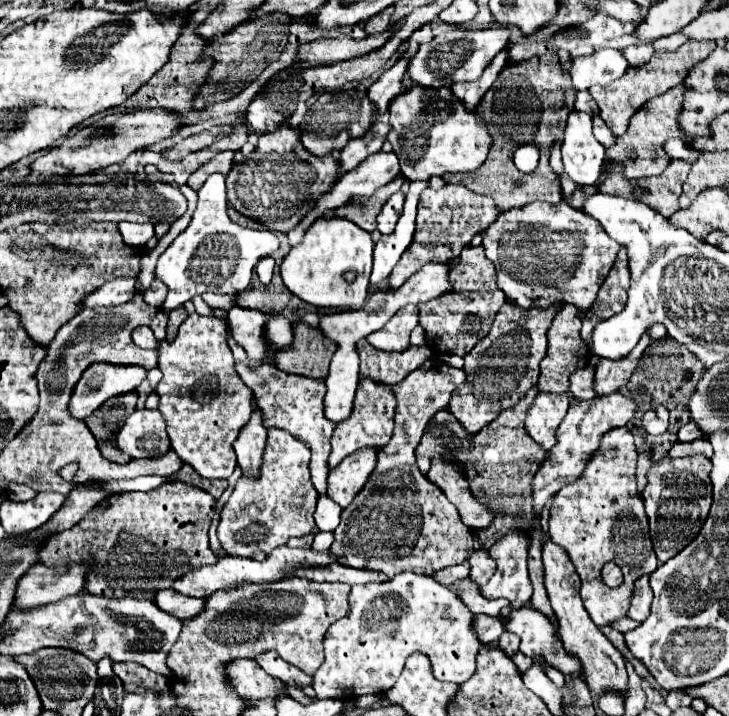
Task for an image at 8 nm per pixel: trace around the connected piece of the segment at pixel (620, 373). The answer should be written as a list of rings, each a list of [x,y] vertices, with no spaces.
[[[644,334],[644,338],[638,342],[638,346],[626,358],[622,358],[622,360],[602,360],[602,364],[596,366],[596,374],[594,374],[596,396],[612,394],[620,386],[626,386],[632,372],[638,368],[638,360],[642,358],[648,344],[650,344],[650,336]]]

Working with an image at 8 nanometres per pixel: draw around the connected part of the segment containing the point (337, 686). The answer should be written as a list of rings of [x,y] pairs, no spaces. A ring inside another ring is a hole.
[[[402,572],[396,578],[402,578],[404,584],[400,584],[400,580],[388,580],[384,584],[352,586],[348,600],[350,610],[356,612],[350,614],[348,610],[344,618],[328,628],[324,638],[326,660],[312,680],[318,700],[354,700],[358,696],[390,690],[390,686],[398,680],[406,658],[414,652],[422,652],[430,658],[434,678],[442,682],[464,684],[474,674],[478,656],[478,638],[472,628],[474,614],[450,588],[438,584],[430,576]],[[380,588],[398,588],[398,618],[384,622],[376,622],[372,618],[370,606],[376,604],[376,598],[380,598]]]

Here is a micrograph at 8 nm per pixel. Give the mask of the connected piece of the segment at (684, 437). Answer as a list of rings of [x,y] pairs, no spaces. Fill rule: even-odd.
[[[690,422],[690,424],[682,426],[680,432],[678,432],[678,440],[680,440],[680,442],[694,442],[694,440],[698,440],[698,438],[702,438],[702,430],[698,428],[696,422]]]

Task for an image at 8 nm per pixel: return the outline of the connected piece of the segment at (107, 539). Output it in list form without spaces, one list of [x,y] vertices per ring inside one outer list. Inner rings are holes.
[[[170,482],[150,492],[124,492],[124,494],[114,494],[106,500],[110,502],[98,504],[86,518],[82,518],[82,522],[78,522],[70,530],[54,534],[38,550],[38,560],[42,560],[46,566],[66,568],[70,562],[82,562],[86,558],[94,558],[94,572],[86,576],[86,590],[90,594],[108,598],[130,596],[140,600],[142,598],[150,600],[156,596],[158,590],[172,586],[172,582],[182,574],[198,566],[216,562],[216,556],[208,544],[208,528],[214,516],[216,500],[210,498],[208,492],[184,482]]]

